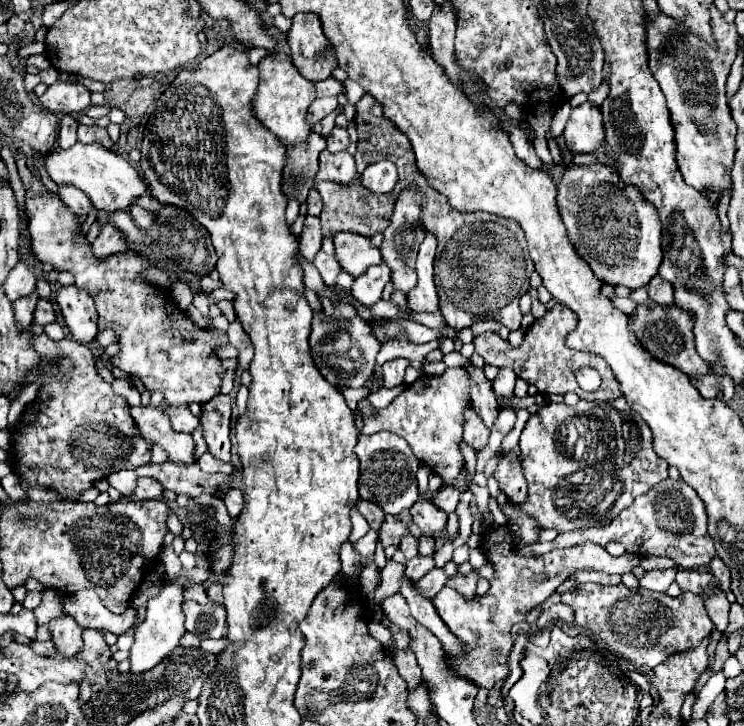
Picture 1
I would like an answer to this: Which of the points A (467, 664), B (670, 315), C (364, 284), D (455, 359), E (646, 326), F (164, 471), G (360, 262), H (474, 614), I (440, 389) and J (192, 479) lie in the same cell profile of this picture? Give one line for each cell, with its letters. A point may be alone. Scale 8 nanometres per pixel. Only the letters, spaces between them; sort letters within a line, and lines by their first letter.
A H
B E
C
D
F J
G
I

